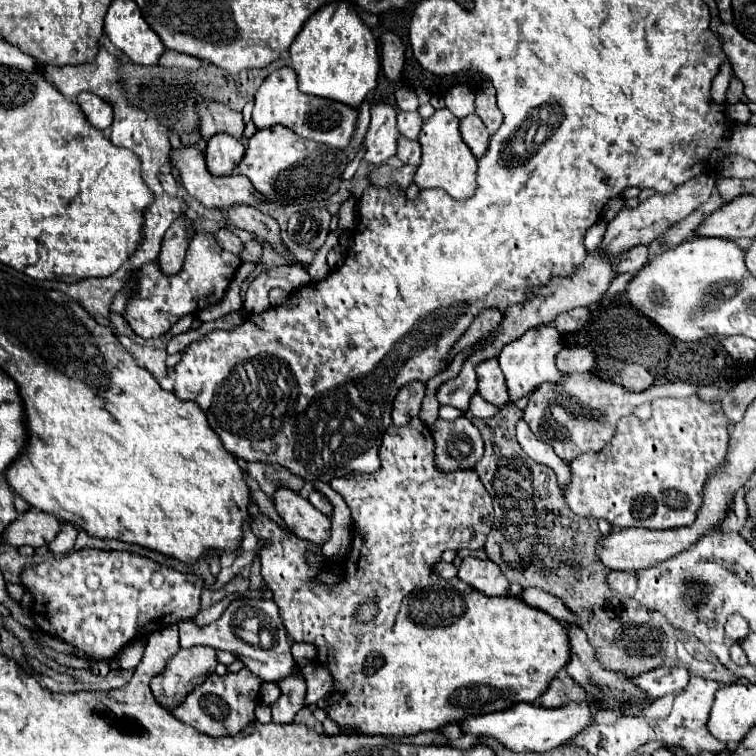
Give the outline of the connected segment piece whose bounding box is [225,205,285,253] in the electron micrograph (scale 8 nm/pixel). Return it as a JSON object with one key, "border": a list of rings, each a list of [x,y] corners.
{"border":[[[235,205],[235,209],[227,209],[227,221],[239,229],[253,233],[257,239],[269,241],[277,253],[285,253],[285,245],[279,239],[279,225],[273,217],[261,213],[257,207],[251,205]]]}

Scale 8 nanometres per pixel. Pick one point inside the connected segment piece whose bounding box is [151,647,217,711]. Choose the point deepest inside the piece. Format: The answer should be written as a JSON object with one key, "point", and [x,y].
{"point":[187,667]}

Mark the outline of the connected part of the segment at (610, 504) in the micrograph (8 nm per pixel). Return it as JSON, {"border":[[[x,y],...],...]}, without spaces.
{"border":[[[699,395],[685,399],[663,397],[653,401],[653,415],[641,421],[635,415],[621,417],[613,439],[599,453],[583,453],[569,463],[571,481],[563,489],[563,497],[571,511],[587,519],[607,519],[613,527],[643,529],[675,529],[693,523],[703,503],[703,485],[709,471],[725,461],[725,445],[729,437],[729,421],[719,401],[703,401]]]}

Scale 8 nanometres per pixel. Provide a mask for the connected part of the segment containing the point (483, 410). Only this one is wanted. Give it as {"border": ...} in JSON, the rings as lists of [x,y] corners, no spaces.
{"border":[[[477,393],[477,395],[473,395],[473,399],[471,399],[469,413],[471,413],[471,417],[477,417],[477,419],[489,419],[489,417],[493,417],[495,413],[499,413],[499,407],[491,405],[491,403],[485,403],[485,401],[479,397],[479,393]]]}

